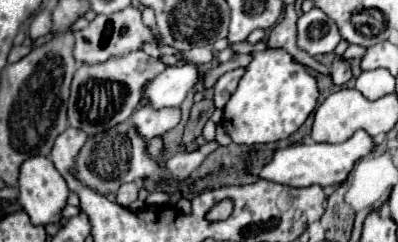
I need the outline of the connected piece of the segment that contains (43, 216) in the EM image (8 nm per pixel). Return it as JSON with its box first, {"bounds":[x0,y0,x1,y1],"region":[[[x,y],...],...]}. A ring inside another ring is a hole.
{"bounds":[18,156,70,226],"region":[[[32,156],[22,162],[18,186],[18,202],[24,206],[24,212],[28,212],[32,224],[46,226],[60,220],[60,210],[70,190],[48,156]]]}

